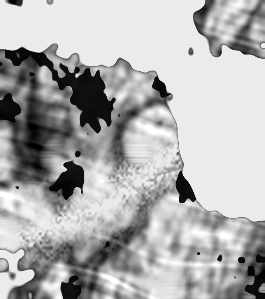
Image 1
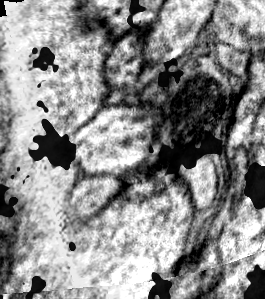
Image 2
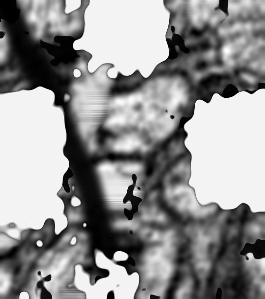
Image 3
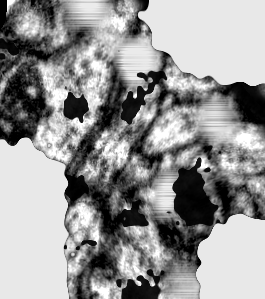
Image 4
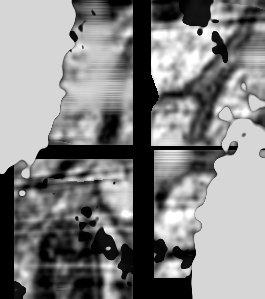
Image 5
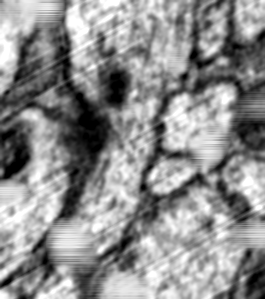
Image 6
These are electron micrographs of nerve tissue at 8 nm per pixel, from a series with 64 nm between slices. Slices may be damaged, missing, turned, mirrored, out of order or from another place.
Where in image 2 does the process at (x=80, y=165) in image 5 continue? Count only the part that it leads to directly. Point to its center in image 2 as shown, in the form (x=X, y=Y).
(x=200, y=173)

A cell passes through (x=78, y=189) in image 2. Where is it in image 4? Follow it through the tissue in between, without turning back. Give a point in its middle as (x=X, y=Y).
(x=181, y=125)

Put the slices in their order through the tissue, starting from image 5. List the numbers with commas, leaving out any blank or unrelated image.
5, 4, 3, 6, 1, 2

